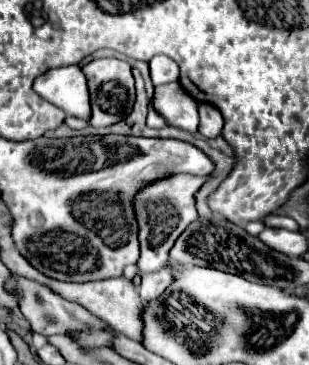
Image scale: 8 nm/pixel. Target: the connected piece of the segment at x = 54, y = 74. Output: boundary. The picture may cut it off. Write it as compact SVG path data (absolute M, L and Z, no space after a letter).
M80 65L50 69L34 79L34 91L48 103L62 109L66 115L88 121L90 119L90 99L86 77Z

